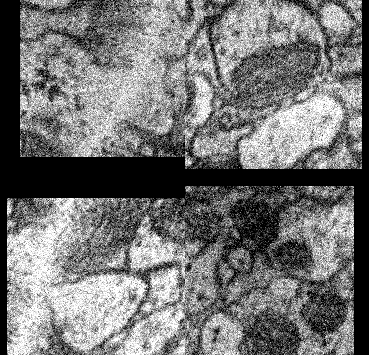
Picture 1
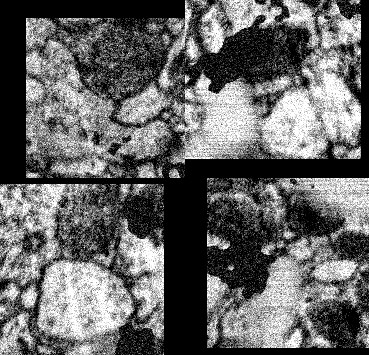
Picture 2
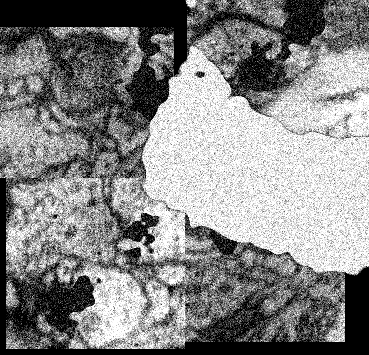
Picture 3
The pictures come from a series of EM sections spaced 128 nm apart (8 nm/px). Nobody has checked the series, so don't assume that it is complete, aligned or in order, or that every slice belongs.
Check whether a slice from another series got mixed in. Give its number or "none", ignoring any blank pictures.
none

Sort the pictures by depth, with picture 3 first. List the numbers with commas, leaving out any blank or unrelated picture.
3, 2, 1

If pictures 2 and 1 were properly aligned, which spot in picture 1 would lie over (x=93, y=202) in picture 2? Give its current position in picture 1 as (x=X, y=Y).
(x=111, y=219)

